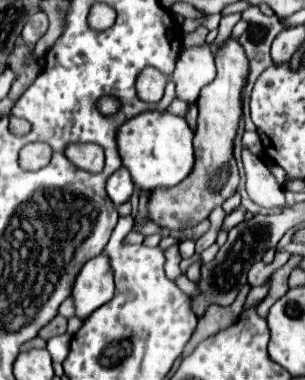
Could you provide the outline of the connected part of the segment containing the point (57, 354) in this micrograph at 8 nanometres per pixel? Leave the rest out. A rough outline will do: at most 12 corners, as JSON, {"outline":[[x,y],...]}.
{"outline":[[70,334],[48,340],[54,362],[64,362],[70,352]]}

